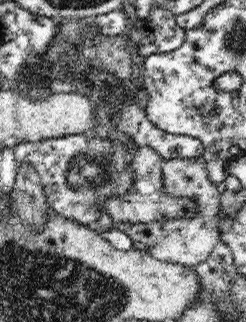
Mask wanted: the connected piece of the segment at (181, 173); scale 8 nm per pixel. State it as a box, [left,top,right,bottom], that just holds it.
[116,157,222,266]

